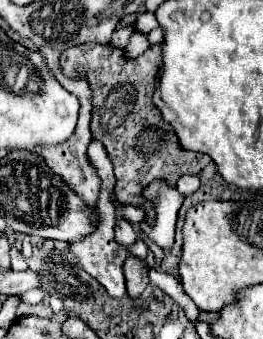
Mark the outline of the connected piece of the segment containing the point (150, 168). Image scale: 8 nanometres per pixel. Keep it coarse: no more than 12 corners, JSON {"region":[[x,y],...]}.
{"region":[[163,45],[63,51],[85,73],[91,133],[115,167],[121,203],[153,211],[141,191],[199,175],[211,157],[181,147],[153,91]]}

